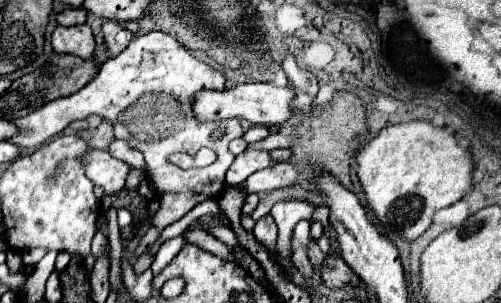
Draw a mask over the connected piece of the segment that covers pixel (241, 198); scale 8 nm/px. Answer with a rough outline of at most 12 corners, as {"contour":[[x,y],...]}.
{"contour":[[233,186],[219,198],[219,208],[231,228],[243,234],[239,224],[245,194]]}

